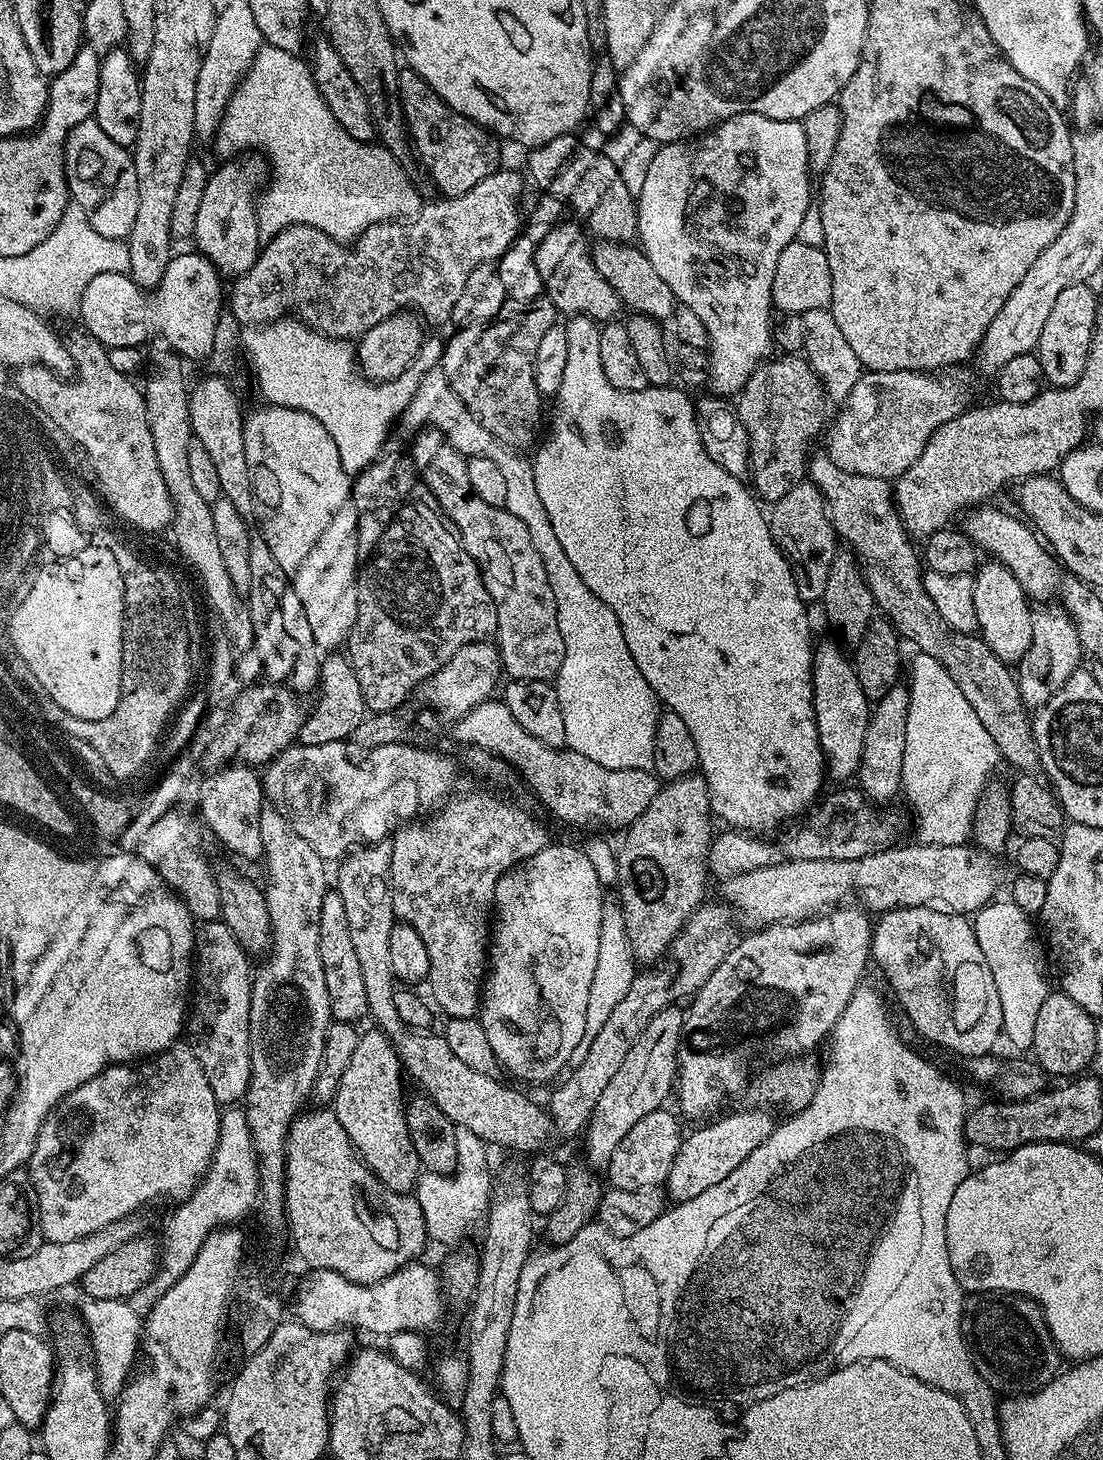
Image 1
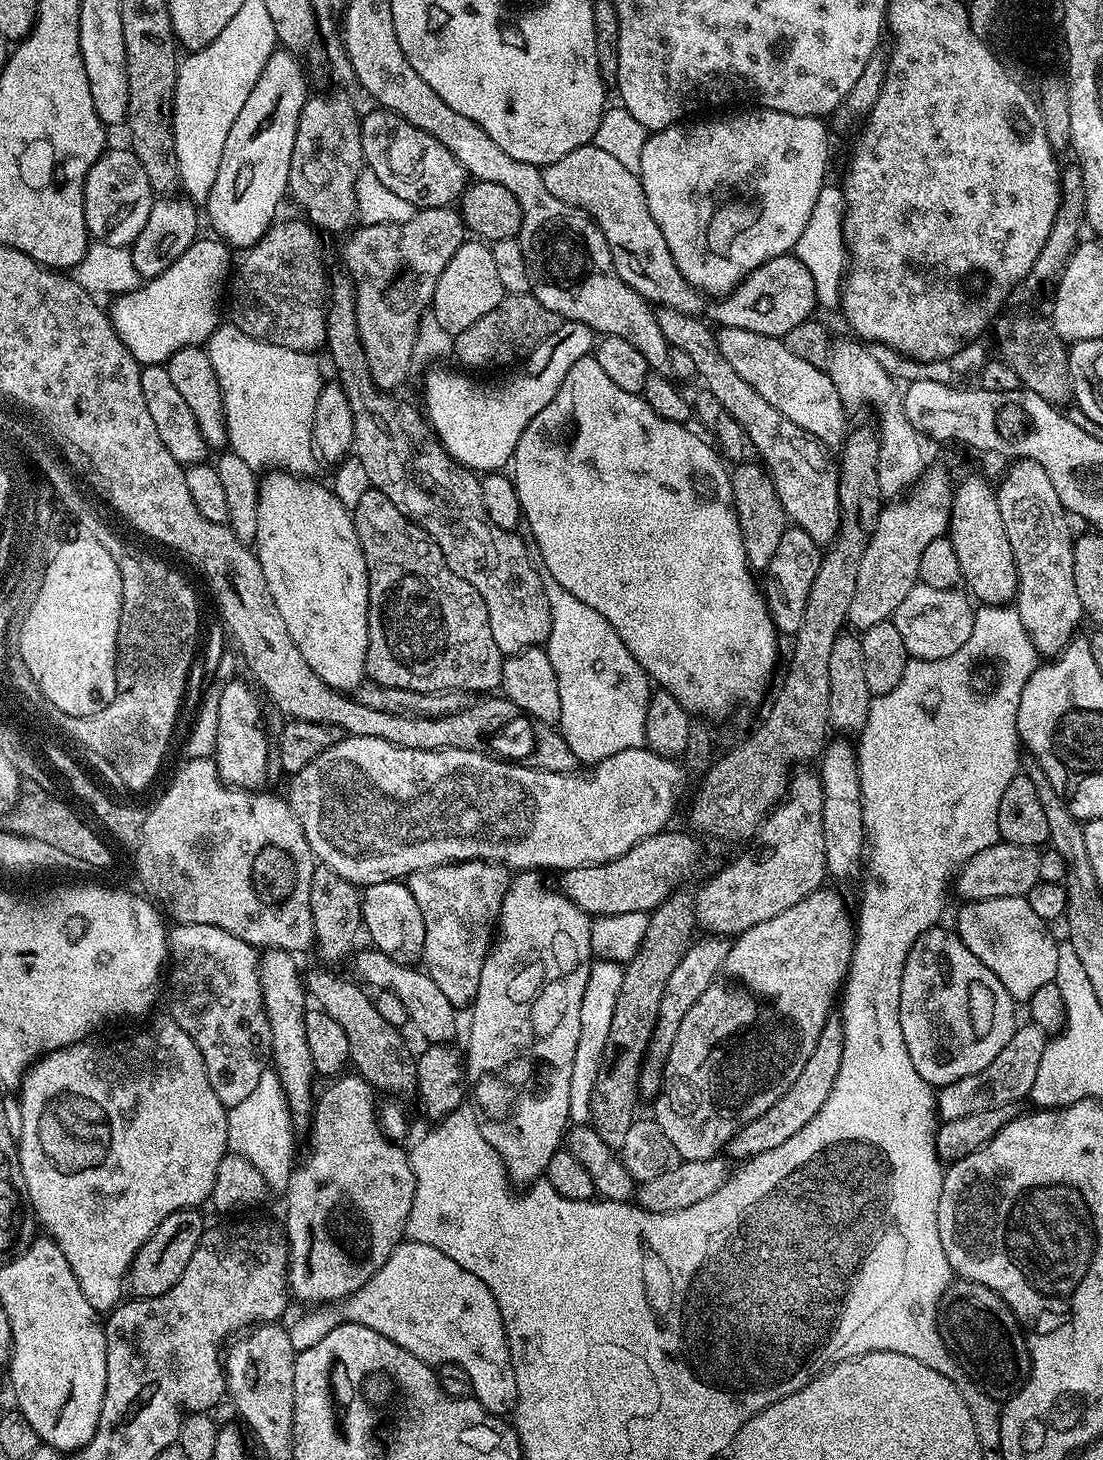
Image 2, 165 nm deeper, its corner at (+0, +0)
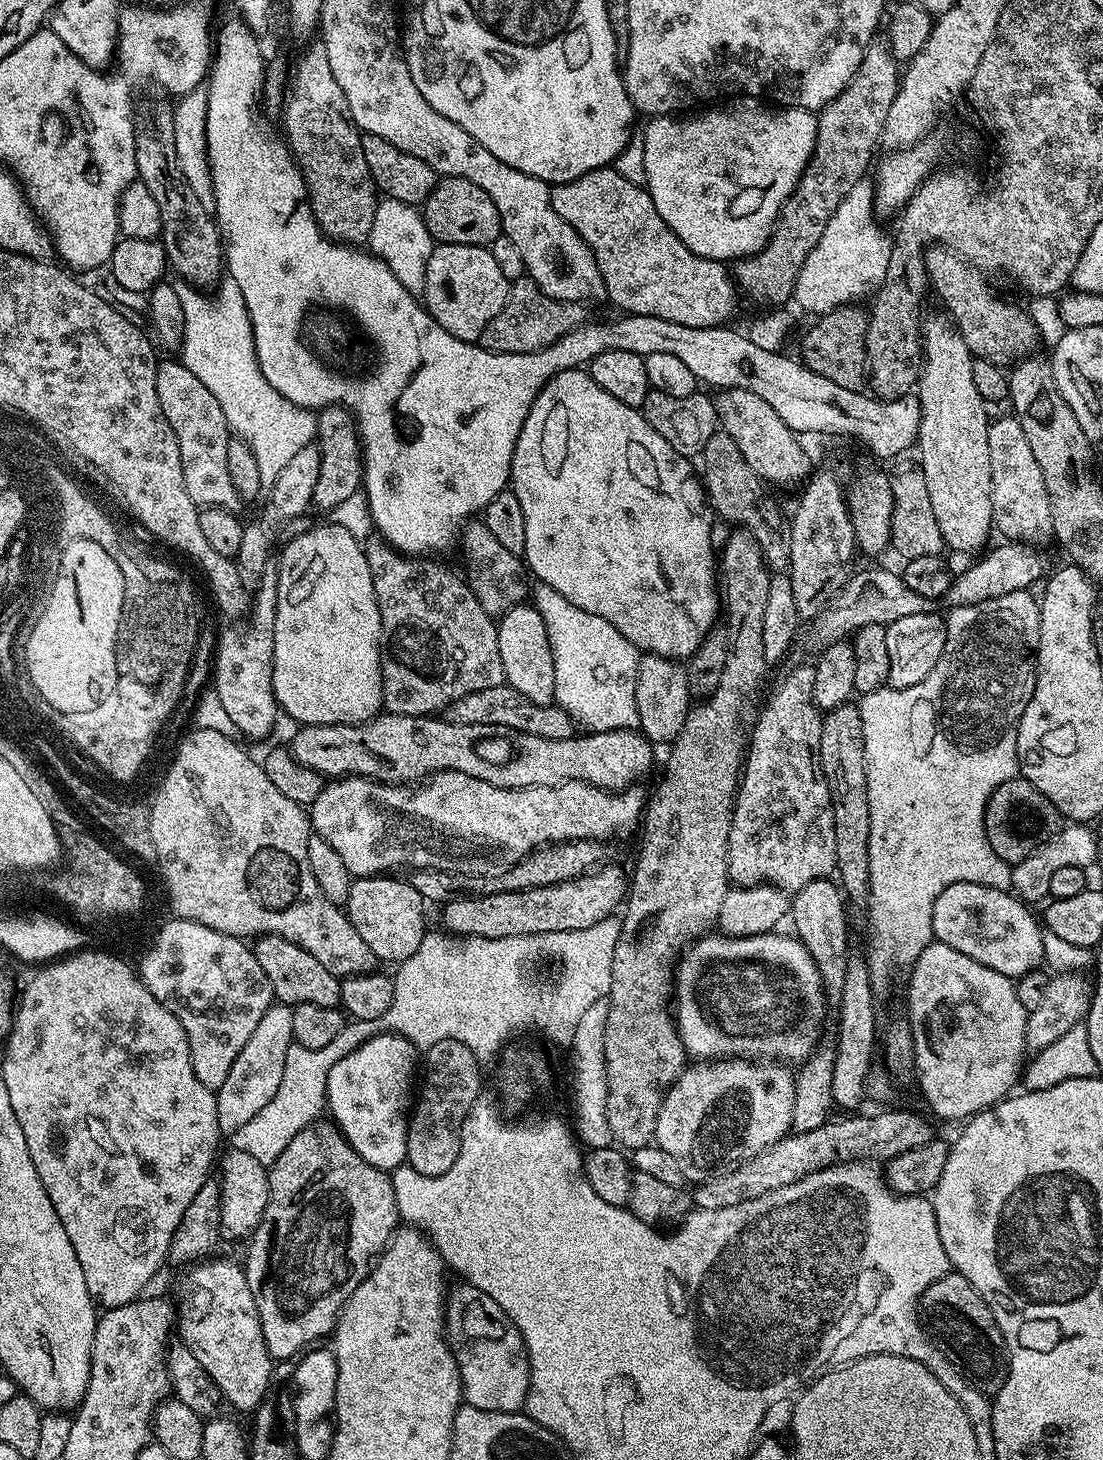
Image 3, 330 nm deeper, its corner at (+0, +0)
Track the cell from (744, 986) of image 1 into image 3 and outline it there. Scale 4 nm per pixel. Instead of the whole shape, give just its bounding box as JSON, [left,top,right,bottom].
[656,1058,796,1182]

